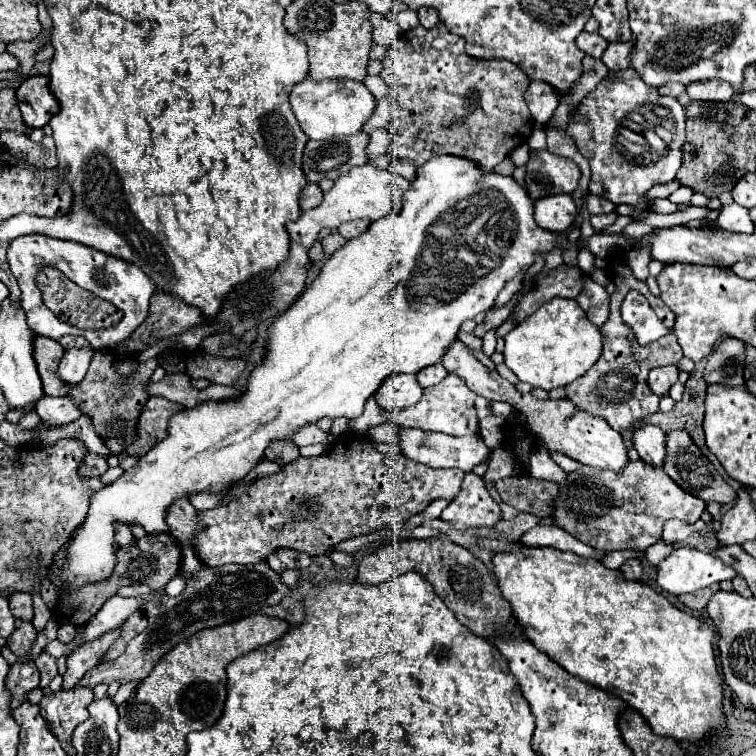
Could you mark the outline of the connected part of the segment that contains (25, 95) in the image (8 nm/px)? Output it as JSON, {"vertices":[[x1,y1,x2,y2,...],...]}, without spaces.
{"vertices":[[31,76,17,88,23,122,29,128,43,128,53,114,59,112,59,102,49,90,47,76]]}

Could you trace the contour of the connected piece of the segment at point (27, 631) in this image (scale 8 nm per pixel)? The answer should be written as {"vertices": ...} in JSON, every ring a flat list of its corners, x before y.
{"vertices":[[23,622,9,638,7,638,7,648,17,656,17,658,27,658,31,652,31,646,37,638,37,630,33,628,31,622]]}

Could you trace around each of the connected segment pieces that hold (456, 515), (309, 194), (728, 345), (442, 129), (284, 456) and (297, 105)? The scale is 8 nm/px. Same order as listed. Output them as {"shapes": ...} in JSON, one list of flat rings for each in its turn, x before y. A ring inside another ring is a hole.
{"shapes":[[[469,472,463,478,459,494,441,512,441,520,453,524,459,530,481,526,491,528,495,522,501,520,501,510,497,502,493,502,493,498,489,496,485,482]],[[307,184,307,186,301,190,299,206,301,206,301,210,309,210,309,208,321,204,321,198,323,198,323,192,319,190,319,186,317,186,317,184]],[[725,338,709,356,703,370,703,380,707,384,743,386,743,362,745,344,735,338]],[[441,22,431,30,417,26,393,40,383,58,383,80,389,92,395,92,393,118,387,126,391,136,387,154,393,166,405,160,421,166,435,154,453,154,489,172,531,136,533,118,523,100,529,86,525,72,509,60,469,58,463,38,449,34]],[[275,442,273,446,269,446,269,450,265,452,265,458,271,462,277,462,281,466,293,462,299,458,299,448,293,442]],[[309,76,303,82,293,86,293,90,289,94,289,102,291,102,291,108,297,116,297,120,299,120,301,130,311,140,327,140,333,136,357,134,377,106,375,96,365,88,363,82,347,80,347,78,345,80,337,78,337,80,315,82]]]}

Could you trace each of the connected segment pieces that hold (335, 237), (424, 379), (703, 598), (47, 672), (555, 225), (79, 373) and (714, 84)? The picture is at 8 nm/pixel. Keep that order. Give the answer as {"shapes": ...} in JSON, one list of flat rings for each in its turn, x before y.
{"shapes":[[[331,232,331,234,327,234,327,236,321,240,321,246,323,246,323,252,325,252,325,254,333,254,333,252,339,250,345,242,347,242,347,240,341,238,339,232]],[[437,364,437,366,427,366,425,370,421,370,421,372,417,374,417,382,419,382,421,388,427,388,427,386,435,386,435,384,441,382,445,376,447,376,447,370,445,370,441,364]],[[713,584,709,588,703,588,703,590,697,590,697,594,683,594,679,596,679,602,683,602,687,608,691,610,703,610,709,602,709,598,719,590,719,584]],[[41,652,33,662,41,674,41,688,47,688,49,682,57,676,57,664,55,664,57,660,53,656,49,656,47,652]],[[555,194,533,202,533,216,537,226,549,232,565,232,575,220,575,202,569,194]],[[93,348,65,350,59,364,59,378,63,378,67,384,79,384,87,374,93,354,95,354]],[[699,80,687,86,687,94,691,100,725,102,733,96,733,88,729,88,723,80]]]}

